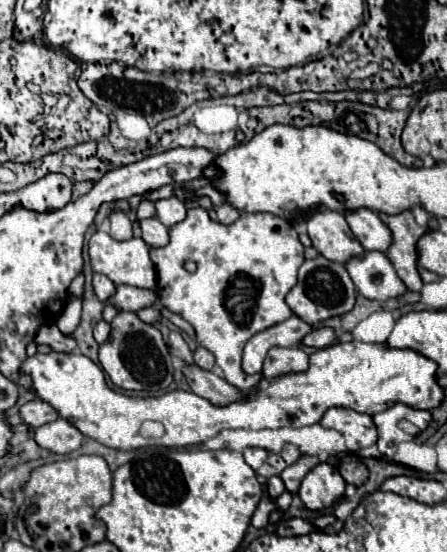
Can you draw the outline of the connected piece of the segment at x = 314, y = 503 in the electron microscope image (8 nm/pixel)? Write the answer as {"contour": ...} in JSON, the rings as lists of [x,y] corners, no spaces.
{"contour":[[[320,463],[304,477],[298,495],[308,509],[322,511],[338,503],[338,499],[344,495],[344,489],[346,483],[338,469],[328,463]]]}

